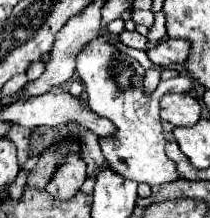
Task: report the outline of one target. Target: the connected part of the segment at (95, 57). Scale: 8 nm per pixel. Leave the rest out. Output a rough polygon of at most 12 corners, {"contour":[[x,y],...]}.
{"contour":[[98,35],[76,53],[88,105],[110,119],[108,167],[150,187],[180,179],[164,153],[160,99],[142,93],[144,69]]}

